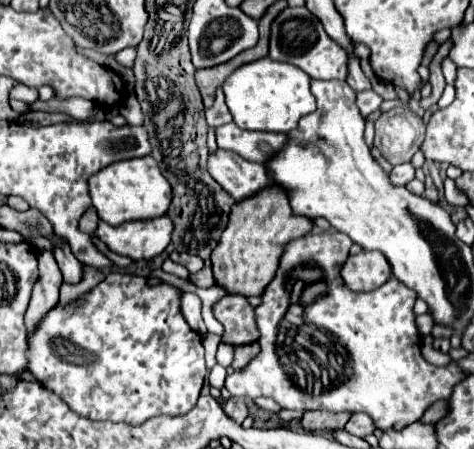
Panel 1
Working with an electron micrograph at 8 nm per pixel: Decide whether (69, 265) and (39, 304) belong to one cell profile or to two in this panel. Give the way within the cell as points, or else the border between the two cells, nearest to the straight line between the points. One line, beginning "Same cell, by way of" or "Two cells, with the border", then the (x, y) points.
Two cells, with the border (52, 250), (52, 253), (54, 254), (56, 261), (58, 262), (58, 267), (62, 272), (63, 282)

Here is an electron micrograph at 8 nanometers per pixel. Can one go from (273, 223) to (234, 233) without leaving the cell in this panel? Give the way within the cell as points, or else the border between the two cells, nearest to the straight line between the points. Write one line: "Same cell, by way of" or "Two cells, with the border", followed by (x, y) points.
Same cell, by way of (253, 224)

